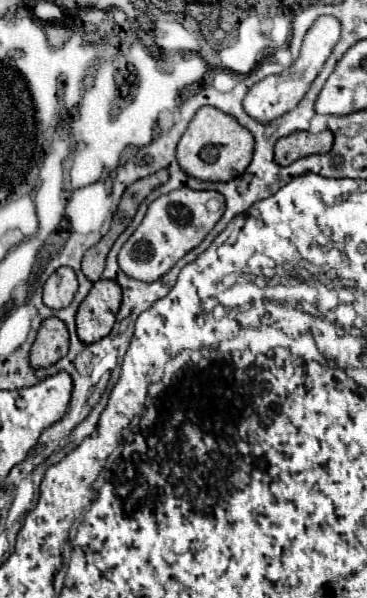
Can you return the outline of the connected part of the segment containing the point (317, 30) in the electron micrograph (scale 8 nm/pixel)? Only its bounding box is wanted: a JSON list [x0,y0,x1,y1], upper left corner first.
[243,16,341,122]

